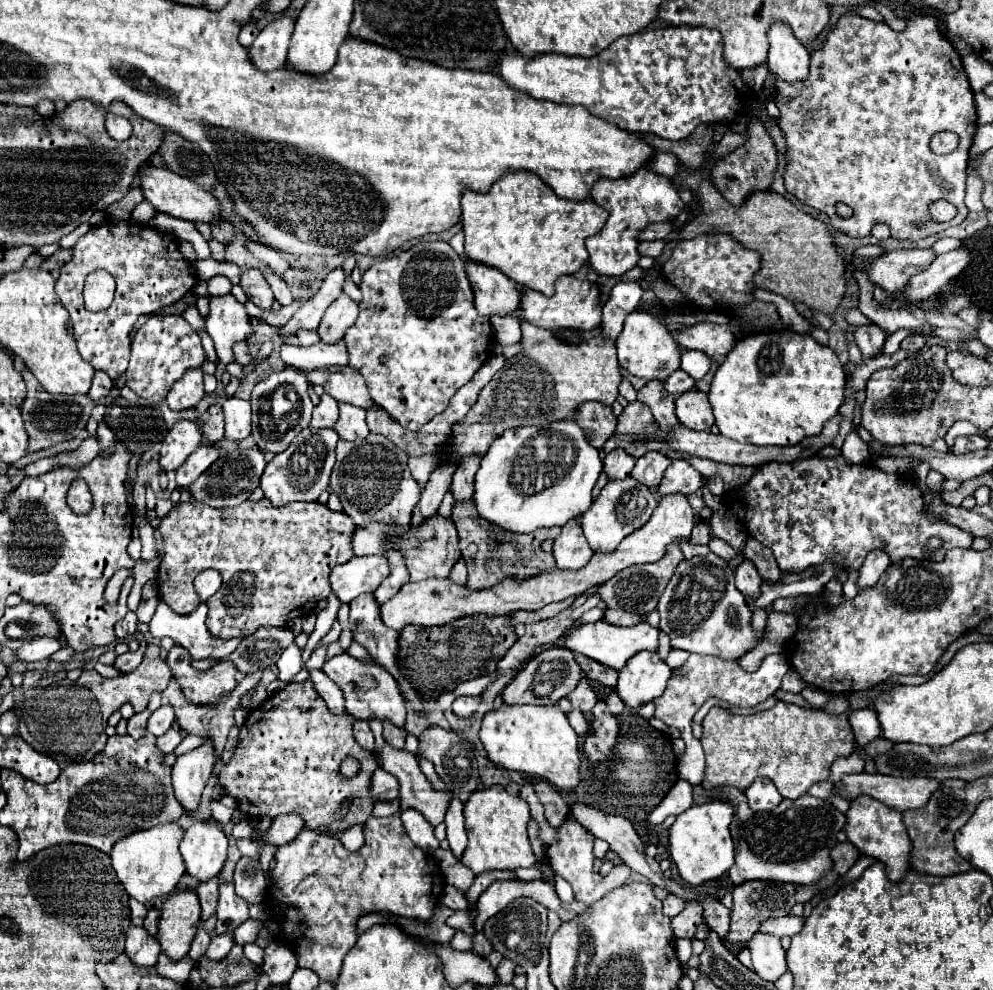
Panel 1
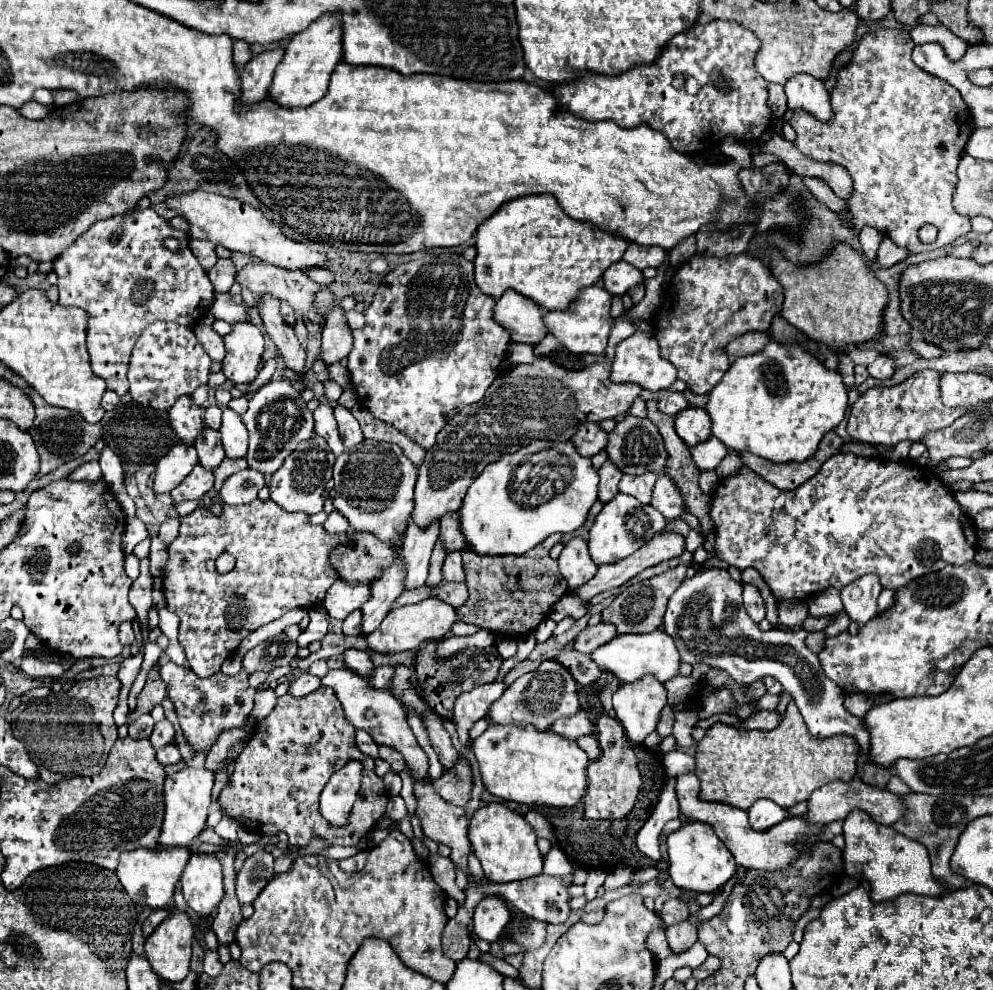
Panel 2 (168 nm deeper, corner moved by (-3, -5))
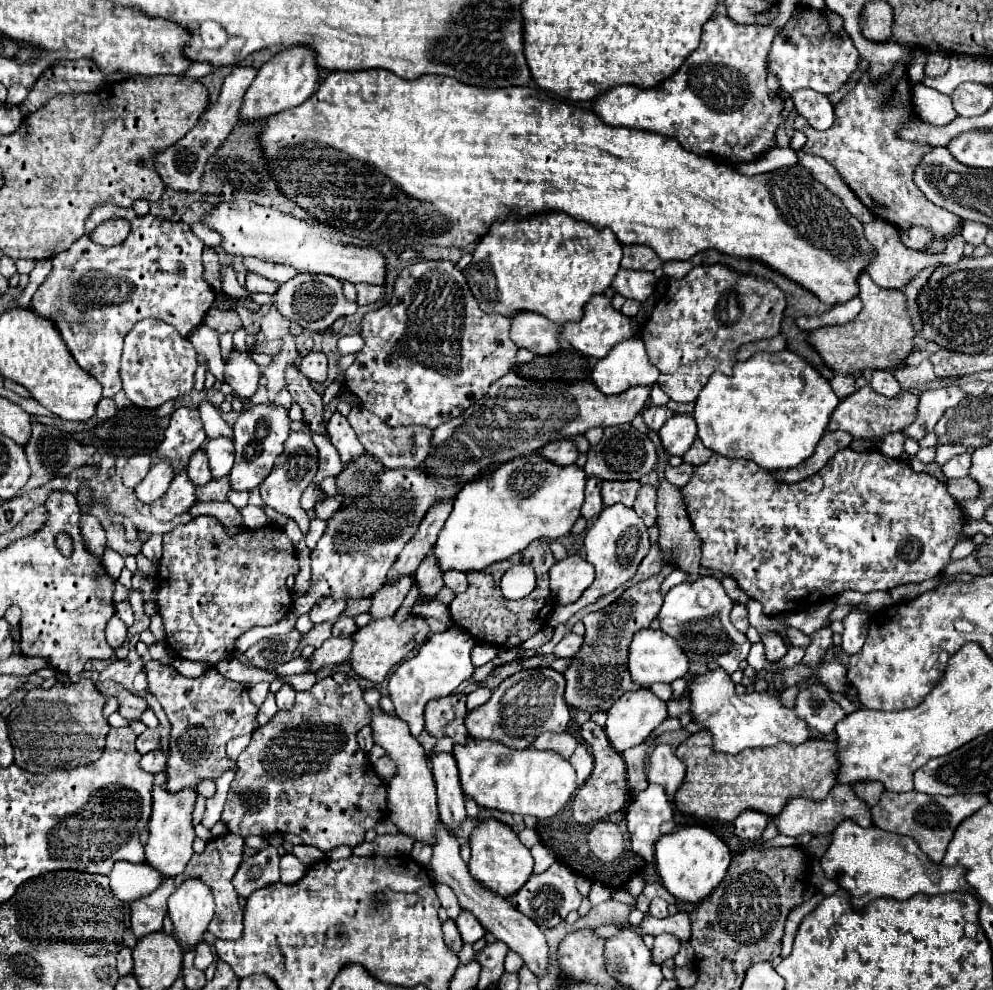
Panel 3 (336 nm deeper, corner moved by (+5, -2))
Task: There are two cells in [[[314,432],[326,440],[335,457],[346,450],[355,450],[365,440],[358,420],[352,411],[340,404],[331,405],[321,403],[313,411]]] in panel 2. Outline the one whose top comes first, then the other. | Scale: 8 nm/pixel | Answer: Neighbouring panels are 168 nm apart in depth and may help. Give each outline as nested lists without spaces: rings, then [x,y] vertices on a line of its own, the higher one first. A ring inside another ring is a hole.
[[[321,403],[313,411],[313,419],[315,435],[326,440],[327,446],[332,450],[335,457],[343,454],[346,450],[341,438],[339,438],[339,431],[331,405]]]
[[[335,404],[333,413],[344,449],[355,450],[357,445],[361,445],[365,440],[358,420],[354,418],[352,411],[340,404]]]

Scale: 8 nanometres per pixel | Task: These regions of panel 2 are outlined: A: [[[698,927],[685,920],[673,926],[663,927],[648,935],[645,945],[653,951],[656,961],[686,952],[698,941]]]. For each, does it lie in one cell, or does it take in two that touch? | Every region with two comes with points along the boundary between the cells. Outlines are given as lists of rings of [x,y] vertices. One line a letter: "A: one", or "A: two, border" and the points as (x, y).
A: two, border (664, 927), (665, 938), (669, 950), (673, 954)

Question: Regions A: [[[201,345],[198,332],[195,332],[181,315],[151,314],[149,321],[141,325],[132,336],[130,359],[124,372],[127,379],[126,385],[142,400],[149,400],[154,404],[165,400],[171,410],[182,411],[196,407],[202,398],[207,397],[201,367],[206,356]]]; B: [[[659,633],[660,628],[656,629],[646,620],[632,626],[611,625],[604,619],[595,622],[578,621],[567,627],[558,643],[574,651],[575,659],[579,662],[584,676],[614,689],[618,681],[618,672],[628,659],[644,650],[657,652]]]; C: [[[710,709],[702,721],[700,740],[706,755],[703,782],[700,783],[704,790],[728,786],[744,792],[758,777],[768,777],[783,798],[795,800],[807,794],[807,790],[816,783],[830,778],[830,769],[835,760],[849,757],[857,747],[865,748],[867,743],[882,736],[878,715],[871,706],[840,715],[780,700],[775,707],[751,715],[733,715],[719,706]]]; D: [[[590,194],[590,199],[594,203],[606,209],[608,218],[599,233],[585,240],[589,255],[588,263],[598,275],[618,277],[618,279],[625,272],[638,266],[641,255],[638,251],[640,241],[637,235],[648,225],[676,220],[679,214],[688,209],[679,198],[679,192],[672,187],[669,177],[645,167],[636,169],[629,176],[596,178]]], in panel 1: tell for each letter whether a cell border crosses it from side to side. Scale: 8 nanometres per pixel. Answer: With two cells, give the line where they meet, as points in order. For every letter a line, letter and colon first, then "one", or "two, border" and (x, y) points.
A: two, border (200, 366), (189, 368), (170, 387), (164, 399)
B: two, border (574, 653), (577, 652), (597, 660), (602, 664), (610, 666), (617, 672)
C: two, border (848, 712), (847, 719), (857, 746)
D: one

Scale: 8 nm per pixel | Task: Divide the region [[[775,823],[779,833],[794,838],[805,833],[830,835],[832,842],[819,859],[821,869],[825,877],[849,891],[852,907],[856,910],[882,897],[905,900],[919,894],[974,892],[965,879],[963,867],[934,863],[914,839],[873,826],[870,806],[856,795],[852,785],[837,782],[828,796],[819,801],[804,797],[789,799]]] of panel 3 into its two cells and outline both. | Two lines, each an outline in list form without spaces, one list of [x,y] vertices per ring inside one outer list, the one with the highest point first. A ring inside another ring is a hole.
[[[837,782],[823,800],[813,801],[804,797],[789,799],[789,802],[782,808],[782,812],[776,816],[775,825],[782,835],[796,838],[805,833],[810,833],[812,836],[831,835],[834,828],[847,819],[853,819],[861,827],[873,826],[870,806],[866,805],[865,801],[856,795],[852,785]]]
[[[847,819],[834,828],[830,838],[832,842],[828,850],[819,859],[821,869],[825,877],[830,880],[833,879],[840,885],[840,888],[849,891],[852,907],[856,910],[862,909],[874,899],[881,899],[882,897],[905,900],[919,894],[931,896],[951,892],[974,892],[973,887],[965,879],[963,867],[945,867],[930,861],[918,843],[907,835],[889,833],[889,831],[884,831],[875,826],[861,827],[853,819]]]

